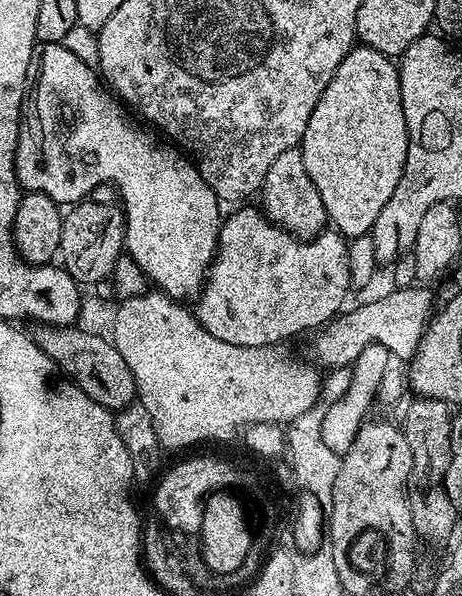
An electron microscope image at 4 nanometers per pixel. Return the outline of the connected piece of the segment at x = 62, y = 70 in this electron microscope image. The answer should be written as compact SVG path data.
M55 41L54 43L40 43L33 49L30 67L28 68L28 87L24 90L24 108L20 114L20 134L18 135L18 147L16 148L16 178L18 179L21 190L29 193L50 195L50 199L54 199L57 203L65 203L64 201L68 201L67 203L79 203L85 200L100 185L115 185L118 190L119 200L122 202L126 222L127 255L136 261L147 280L159 292L165 293L167 297L173 297L175 301L188 303L200 296L200 290L204 287L204 279L208 276L208 268L211 267L212 259L216 256L216 244L218 243L220 222L222 220L222 212L220 213L222 202L217 197L216 192L206 183L206 179L202 179L202 175L196 170L191 160L177 146L169 143L167 140L161 139L155 132L152 132L152 134L147 133L147 131L152 132L145 128L109 92L105 82L98 76L97 70L86 67L86 63L82 63L82 59L77 59L71 51L66 51L63 43L59 41Z

